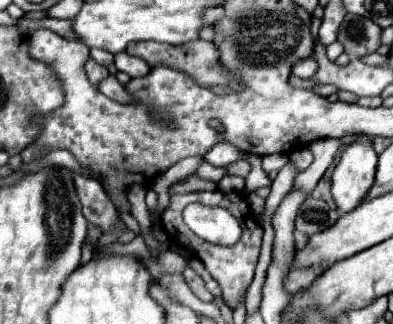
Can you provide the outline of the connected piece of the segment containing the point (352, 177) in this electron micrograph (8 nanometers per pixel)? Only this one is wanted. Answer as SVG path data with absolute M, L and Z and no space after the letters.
M361 137L351 143L343 155L339 165L333 171L333 201L339 213L349 213L357 205L361 205L373 187L377 167L377 153L369 137Z

